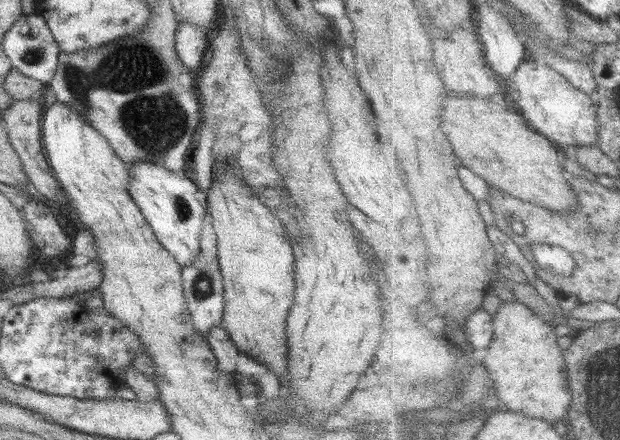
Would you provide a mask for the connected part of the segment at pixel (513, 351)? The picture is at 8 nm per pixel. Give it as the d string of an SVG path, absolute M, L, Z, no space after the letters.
M508 300L502 307L495 315L495 340L485 357L496 380L499 397L511 411L552 423L568 424L574 392L571 390L566 349L560 345L557 330L523 302Z

